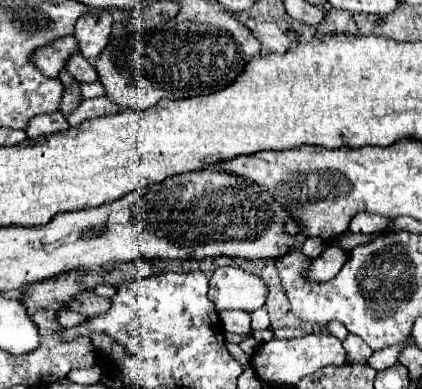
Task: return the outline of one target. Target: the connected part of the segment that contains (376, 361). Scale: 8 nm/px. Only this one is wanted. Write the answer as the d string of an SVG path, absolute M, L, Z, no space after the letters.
M392 345L384 351L374 351L372 357L370 357L370 367L376 369L376 371L384 371L386 367L390 367L398 361L400 351L402 351L402 345Z

